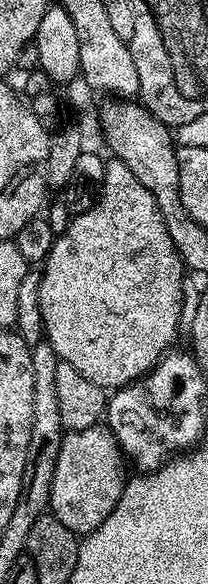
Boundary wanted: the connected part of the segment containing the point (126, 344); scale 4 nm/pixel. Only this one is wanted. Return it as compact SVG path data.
M111 156L106 159L103 185L99 188L95 203L83 214L74 215L67 226L67 231L56 237L42 270L43 279L39 282L39 314L43 317L44 328L47 329L46 341L51 343L59 361L73 364L73 368L77 368L77 372L81 372L81 376L93 380L93 384L103 387L108 392L114 392L121 386L129 386L139 378L150 374L158 362L172 349L171 341L179 334L185 267L182 260L179 259L177 248L173 248L173 240L169 240L169 228L165 228L165 220L161 220L157 200L153 200L149 188L145 188L145 184L141 184L141 180L137 180L137 176L133 176L133 172L129 172L129 168L120 158Z

